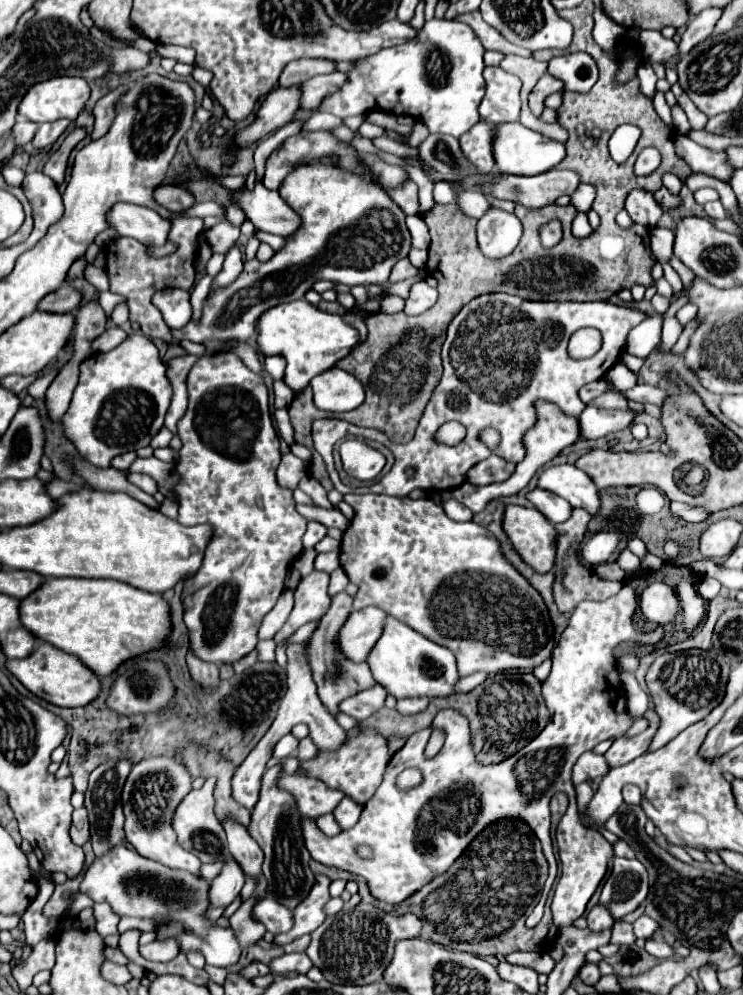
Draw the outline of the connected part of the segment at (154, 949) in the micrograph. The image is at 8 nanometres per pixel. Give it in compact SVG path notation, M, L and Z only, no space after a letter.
M166 938L166 942L150 942L146 946L140 946L140 954L146 960L158 960L158 962L168 962L170 958L174 958L178 954L178 942L174 942L174 938Z

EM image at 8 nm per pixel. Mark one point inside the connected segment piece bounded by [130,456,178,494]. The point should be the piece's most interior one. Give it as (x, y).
(164, 474)

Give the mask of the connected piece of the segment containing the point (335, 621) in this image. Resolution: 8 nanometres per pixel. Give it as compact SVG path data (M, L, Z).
M346 592L334 594L328 612L322 616L322 620L318 622L314 634L312 634L310 640L306 642L306 650L308 650L308 652L306 652L306 654L308 654L306 658L308 658L308 662L310 662L312 678L314 678L316 686L318 686L318 696L320 696L322 704L324 704L332 714L338 712L338 704L340 704L344 698L348 698L348 696L352 696L352 694L356 694L356 692L362 692L362 690L374 686L374 678L372 678L372 674L370 674L370 670L368 670L368 664L366 664L366 662L364 662L364 664L354 664L354 662L346 660L346 658L338 652L338 648L336 648L336 644L334 644L334 638L336 638L336 634L338 634L342 622L346 622L346 618L348 618L348 614L350 614L350 608L352 608L352 598L350 598Z

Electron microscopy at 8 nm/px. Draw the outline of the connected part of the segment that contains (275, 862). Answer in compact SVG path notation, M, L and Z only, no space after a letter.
M280 766L268 768L264 772L260 798L252 810L252 822L248 830L264 852L262 872L268 880L268 896L272 896L276 902L282 902L282 904L298 904L302 902L302 898L306 898L306 894L314 886L316 876L308 866L310 852L304 848L304 842L302 842L302 832L298 822L300 812L296 810L294 798L288 792L282 792L276 788L276 780L280 778L280 772L282 772Z

